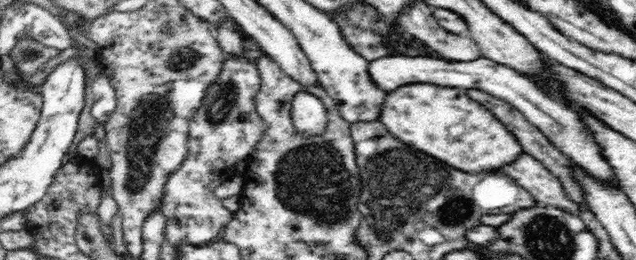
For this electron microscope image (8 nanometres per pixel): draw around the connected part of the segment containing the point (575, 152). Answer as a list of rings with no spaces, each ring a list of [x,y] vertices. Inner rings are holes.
[[[389,56],[389,58],[377,58],[369,61],[367,72],[375,86],[391,92],[403,84],[409,82],[433,82],[433,84],[443,84],[443,86],[461,86],[461,88],[479,88],[483,92],[489,92],[491,96],[507,101],[511,106],[517,108],[519,112],[533,126],[539,130],[563,152],[577,167],[582,168],[591,178],[598,180],[607,186],[619,186],[619,181],[615,177],[615,171],[607,160],[603,157],[599,143],[595,141],[593,133],[581,119],[581,115],[567,107],[563,101],[546,94],[536,82],[528,80],[519,74],[515,69],[509,69],[503,64],[499,64],[489,58],[477,58],[473,62],[447,62],[447,60],[437,60],[437,58],[425,58],[425,56]]]

